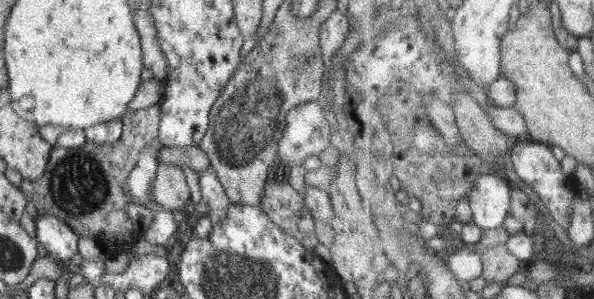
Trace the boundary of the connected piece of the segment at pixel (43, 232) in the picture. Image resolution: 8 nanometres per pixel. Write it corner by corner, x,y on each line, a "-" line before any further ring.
53,215
37,216
37,241
54,259
69,260
78,252
79,236
72,227

